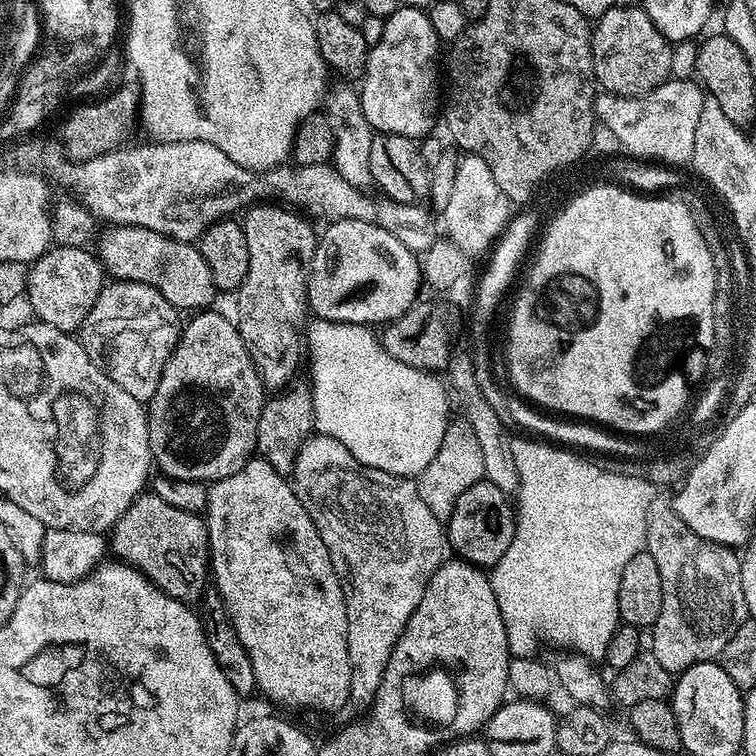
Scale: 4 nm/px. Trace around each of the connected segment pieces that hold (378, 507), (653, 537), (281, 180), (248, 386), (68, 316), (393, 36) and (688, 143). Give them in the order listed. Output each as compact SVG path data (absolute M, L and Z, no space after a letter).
M312 434L308 437L297 454L290 483L302 506L306 506L306 514L310 514L318 534L322 534L322 542L326 542L330 562L340 579L346 602L348 653L352 667L348 698L353 705L356 703L358 707L367 709L376 699L376 691L390 662L390 654L406 630L410 614L414 614L418 602L422 602L428 579L445 563L445 525L422 502L415 479L367 468L353 458L342 442L329 436Z
M657 494L654 502L650 502L646 514L646 551L658 565L658 574L662 574L662 614L652 624L650 635L652 644L650 651L658 658L661 666L673 674L686 671L695 664L707 664L715 661L722 654L726 642L734 638L734 630L749 619L746 598L742 594L742 578L740 577L740 556L727 544L715 544L690 530L686 522L676 512L675 507L664 497Z
M210 142L154 143L141 148L121 146L105 156L93 155L85 164L83 161L78 176L79 203L97 219L109 220L112 226L129 224L173 236L175 240L196 242L210 222L231 217L255 202L279 198L285 205L312 210L313 217L328 216L329 221L370 220L417 254L423 254L433 242L432 228L427 218L420 216L420 204L395 204L390 199L385 199L384 204L374 204L364 197L361 189L348 184L331 163L302 166L285 162L263 172L253 172L251 168L238 166L234 158L226 158L226 154L222 154L218 146L210 146Z
M200 310L195 313L196 316L192 321L185 323L180 330L180 336L176 339L170 358L166 362L166 366L160 375L158 382L158 390L154 390L154 394L146 402L146 411L148 414L148 441L150 442L150 450L155 467L159 469L163 475L174 478L175 480L199 480L201 482L215 482L226 478L230 474L234 474L238 470L242 470L242 466L246 461L253 459L254 453L257 451L257 428L260 420L260 414L266 401L266 389L261 382L257 368L250 358L250 354L246 350L246 342L242 342L242 334L236 329L235 323L231 319L228 320L222 313L217 310Z
M53 246L33 260L28 269L26 293L32 315L39 323L53 324L58 330L75 333L84 324L86 314L98 302L98 294L106 286L103 264L88 248Z
M400 6L393 16L385 19L382 38L369 47L366 71L362 77L364 85L358 88L362 111L376 134L398 134L419 141L433 131L432 127L438 124L438 113L442 108L442 72L436 69L436 55L440 48L442 41L438 34L434 34L434 26L430 26L425 9Z
M669 78L644 96L597 95L596 114L599 123L614 130L629 157L682 166L684 157L694 149L694 134L698 134L698 118L702 118L705 99L706 93L695 79Z

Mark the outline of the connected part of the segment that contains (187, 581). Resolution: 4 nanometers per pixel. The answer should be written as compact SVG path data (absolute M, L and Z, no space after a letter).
M141 494L132 501L132 505L118 518L118 522L110 529L110 552L117 561L129 564L137 572L141 572L155 588L160 588L170 598L185 602L199 601L206 591L204 579L210 576L210 553L208 550L208 526L203 515L186 510L177 510L162 502L162 498L151 494Z

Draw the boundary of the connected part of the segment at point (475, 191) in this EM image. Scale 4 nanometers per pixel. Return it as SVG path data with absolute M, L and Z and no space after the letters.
M461 155L457 162L454 191L442 213L445 228L443 231L447 237L451 238L468 257L483 257L500 239L513 215L514 203L510 198L506 198L506 194L502 194L498 182L494 182L490 166L486 166L486 162L482 162L482 158L477 156Z

